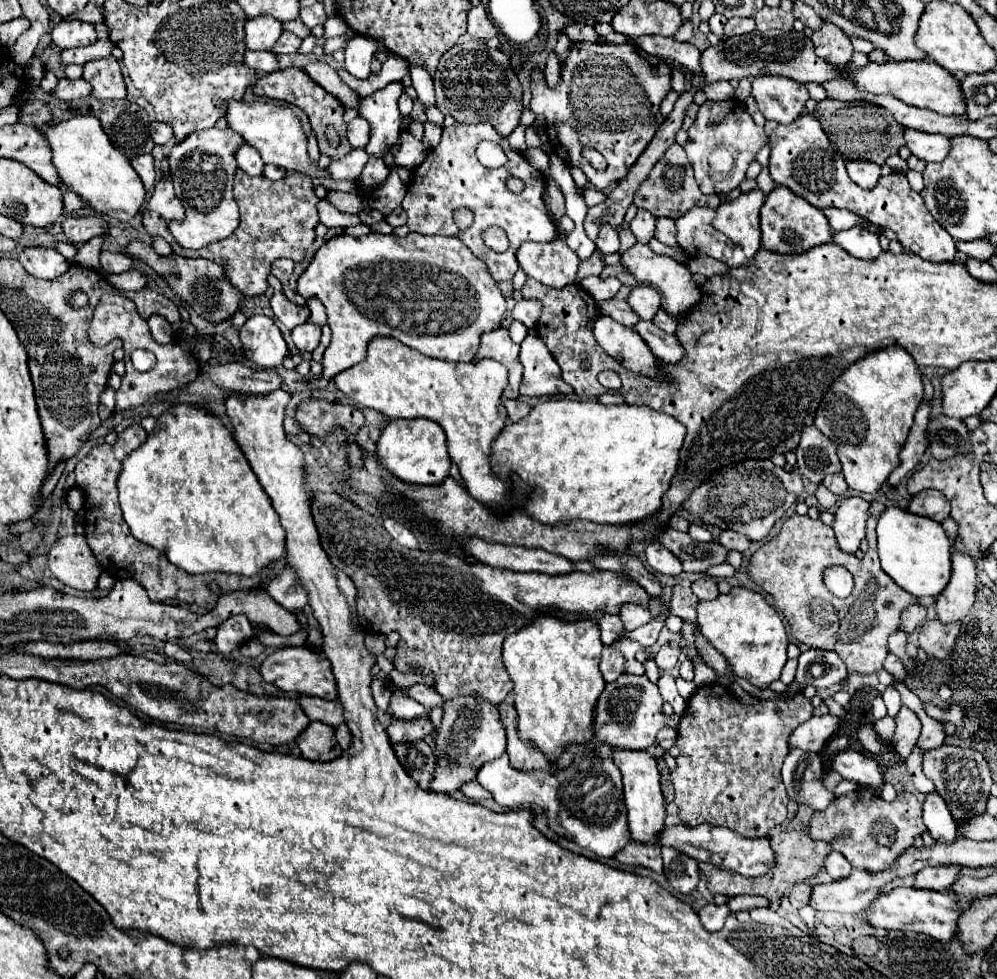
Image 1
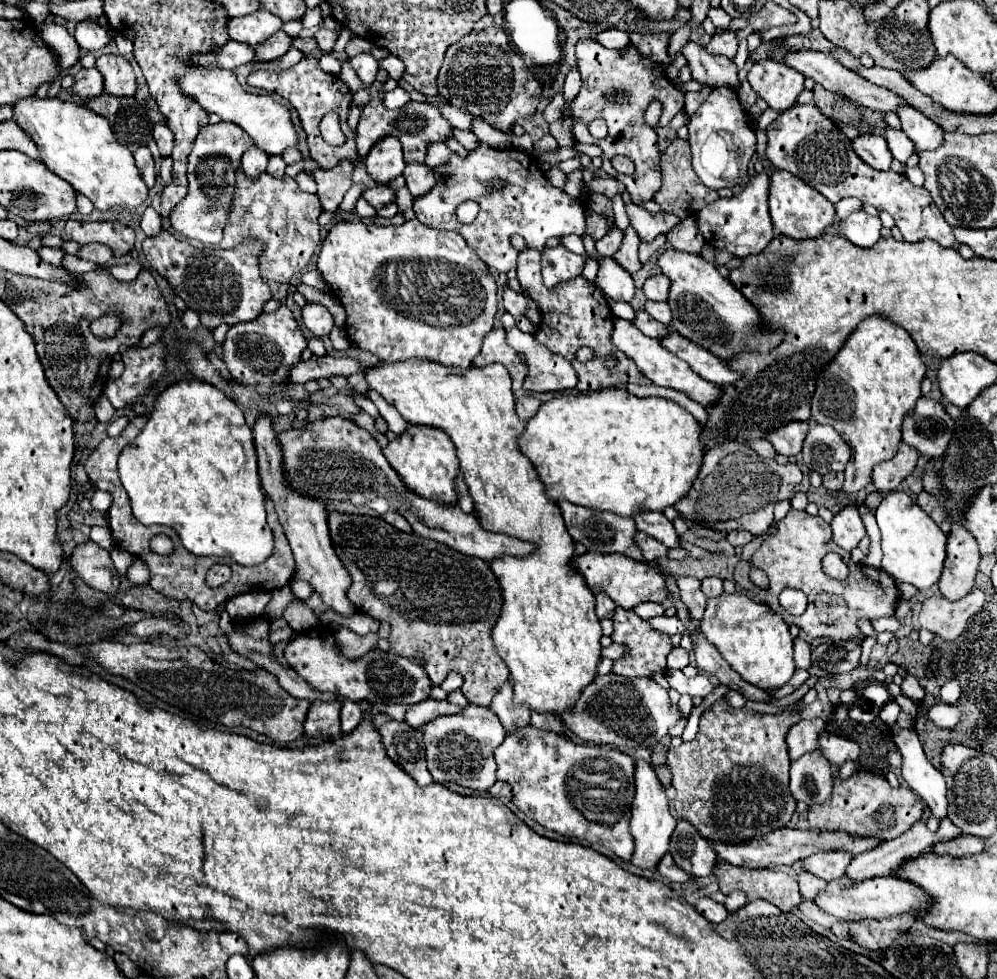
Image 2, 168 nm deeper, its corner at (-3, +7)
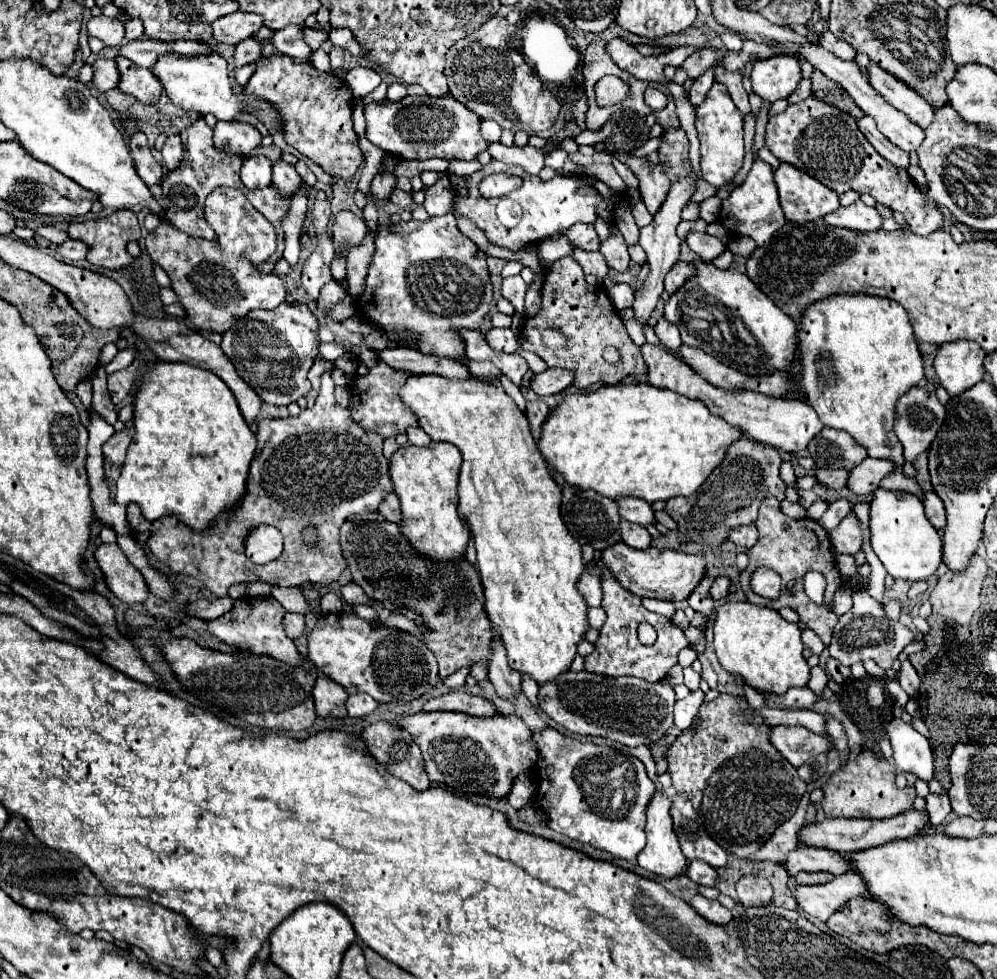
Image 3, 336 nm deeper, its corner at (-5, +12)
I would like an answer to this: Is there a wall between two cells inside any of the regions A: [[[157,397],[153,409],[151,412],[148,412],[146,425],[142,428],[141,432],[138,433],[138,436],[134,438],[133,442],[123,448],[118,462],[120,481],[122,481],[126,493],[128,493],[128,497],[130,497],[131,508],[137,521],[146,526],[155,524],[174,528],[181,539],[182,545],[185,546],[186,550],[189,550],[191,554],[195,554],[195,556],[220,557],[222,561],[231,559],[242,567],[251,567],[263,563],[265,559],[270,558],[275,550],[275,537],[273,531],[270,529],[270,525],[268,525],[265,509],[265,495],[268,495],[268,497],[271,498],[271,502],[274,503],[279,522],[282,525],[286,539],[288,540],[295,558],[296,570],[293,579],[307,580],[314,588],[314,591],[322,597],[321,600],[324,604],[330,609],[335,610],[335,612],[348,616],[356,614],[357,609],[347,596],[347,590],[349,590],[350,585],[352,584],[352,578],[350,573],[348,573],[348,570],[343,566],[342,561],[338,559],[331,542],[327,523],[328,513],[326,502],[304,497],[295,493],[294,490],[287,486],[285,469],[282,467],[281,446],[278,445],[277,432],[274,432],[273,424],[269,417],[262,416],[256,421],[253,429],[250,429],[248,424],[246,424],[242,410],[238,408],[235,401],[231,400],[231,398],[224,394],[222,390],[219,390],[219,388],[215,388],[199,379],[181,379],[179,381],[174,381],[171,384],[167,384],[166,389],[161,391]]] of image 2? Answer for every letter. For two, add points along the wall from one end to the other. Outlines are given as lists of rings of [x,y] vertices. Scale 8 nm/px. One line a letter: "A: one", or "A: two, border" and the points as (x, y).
A: two, border (251, 429), (258, 476), (261, 488), (265, 494)

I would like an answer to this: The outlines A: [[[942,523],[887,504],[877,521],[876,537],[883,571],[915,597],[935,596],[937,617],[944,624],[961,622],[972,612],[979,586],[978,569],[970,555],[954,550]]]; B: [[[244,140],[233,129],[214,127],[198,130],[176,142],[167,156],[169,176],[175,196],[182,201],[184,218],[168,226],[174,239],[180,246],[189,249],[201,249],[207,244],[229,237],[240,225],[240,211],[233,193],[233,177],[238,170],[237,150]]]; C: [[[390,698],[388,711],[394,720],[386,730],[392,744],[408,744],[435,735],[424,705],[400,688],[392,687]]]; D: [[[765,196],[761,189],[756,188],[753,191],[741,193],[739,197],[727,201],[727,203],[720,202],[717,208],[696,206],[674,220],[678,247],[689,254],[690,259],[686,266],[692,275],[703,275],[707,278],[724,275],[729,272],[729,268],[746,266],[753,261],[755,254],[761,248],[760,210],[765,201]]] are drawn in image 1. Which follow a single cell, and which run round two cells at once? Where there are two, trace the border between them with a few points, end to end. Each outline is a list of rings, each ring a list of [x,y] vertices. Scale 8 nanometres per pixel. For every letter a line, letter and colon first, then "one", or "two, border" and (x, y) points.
A: two, border (954, 550), (950, 557), (951, 569), (949, 580), (935, 596)
B: one
C: two, border (427, 716), (412, 719), (394, 719)
D: two, border (690, 258), (702, 255), (711, 256), (720, 260), (728, 268)

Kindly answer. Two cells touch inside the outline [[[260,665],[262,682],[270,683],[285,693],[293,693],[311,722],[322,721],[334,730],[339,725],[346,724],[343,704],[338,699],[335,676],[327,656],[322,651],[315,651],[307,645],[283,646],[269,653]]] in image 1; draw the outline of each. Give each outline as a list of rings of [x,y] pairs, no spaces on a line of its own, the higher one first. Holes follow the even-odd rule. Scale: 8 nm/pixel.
[[[307,645],[283,646],[269,653],[260,665],[262,682],[270,683],[285,693],[293,693],[296,697],[317,697],[326,701],[338,699],[335,676],[327,656],[322,651],[315,651]]]
[[[300,696],[297,697],[297,700],[298,704],[303,707],[304,713],[307,713],[307,716],[311,719],[311,722],[322,721],[334,730],[339,725],[346,724],[343,704],[339,699],[326,701],[326,699],[317,697]]]

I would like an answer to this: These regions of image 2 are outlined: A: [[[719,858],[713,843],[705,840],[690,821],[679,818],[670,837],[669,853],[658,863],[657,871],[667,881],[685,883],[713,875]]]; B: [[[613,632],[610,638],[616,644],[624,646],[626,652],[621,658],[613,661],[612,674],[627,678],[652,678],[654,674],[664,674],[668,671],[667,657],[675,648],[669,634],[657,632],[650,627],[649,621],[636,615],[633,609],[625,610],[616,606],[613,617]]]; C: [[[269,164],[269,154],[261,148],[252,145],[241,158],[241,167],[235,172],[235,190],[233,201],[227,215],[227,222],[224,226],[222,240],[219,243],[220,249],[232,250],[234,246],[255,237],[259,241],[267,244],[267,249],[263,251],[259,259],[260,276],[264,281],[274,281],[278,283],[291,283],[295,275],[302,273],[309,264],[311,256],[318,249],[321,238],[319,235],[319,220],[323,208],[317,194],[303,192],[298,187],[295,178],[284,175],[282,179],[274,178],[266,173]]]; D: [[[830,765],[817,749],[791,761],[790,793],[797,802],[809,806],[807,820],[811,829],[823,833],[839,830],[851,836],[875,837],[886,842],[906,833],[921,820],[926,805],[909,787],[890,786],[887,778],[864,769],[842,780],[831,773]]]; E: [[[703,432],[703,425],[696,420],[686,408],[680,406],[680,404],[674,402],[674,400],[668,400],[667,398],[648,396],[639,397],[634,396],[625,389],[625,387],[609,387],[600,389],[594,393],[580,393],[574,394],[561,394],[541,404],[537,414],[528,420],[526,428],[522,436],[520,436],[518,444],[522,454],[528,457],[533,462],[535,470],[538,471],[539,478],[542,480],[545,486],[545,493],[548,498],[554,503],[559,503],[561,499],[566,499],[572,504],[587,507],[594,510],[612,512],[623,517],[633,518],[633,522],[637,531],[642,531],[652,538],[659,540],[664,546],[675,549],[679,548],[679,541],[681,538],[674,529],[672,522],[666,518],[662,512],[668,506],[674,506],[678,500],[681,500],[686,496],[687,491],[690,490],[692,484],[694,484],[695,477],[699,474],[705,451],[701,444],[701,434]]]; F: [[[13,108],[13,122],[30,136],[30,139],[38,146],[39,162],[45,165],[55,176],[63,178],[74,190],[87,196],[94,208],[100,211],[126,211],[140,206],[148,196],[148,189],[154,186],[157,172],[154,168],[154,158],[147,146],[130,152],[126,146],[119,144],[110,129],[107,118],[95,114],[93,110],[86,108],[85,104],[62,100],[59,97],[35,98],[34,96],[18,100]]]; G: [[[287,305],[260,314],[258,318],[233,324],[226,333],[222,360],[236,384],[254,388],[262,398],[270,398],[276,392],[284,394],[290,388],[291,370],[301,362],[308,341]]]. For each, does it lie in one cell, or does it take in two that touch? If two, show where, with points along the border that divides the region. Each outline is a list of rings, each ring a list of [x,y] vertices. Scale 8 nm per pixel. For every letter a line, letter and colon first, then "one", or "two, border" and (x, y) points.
A: two, border (670, 853), (670, 856), (695, 878)
B: one
C: two, border (241, 167), (251, 178), (265, 173)
D: two, border (834, 775), (833, 785), (827, 799), (809, 806)
E: two, border (661, 511), (642, 509), (632, 517)
F: two, border (133, 152), (132, 157), (135, 166), (141, 175), (143, 183), (148, 188)
G: one

